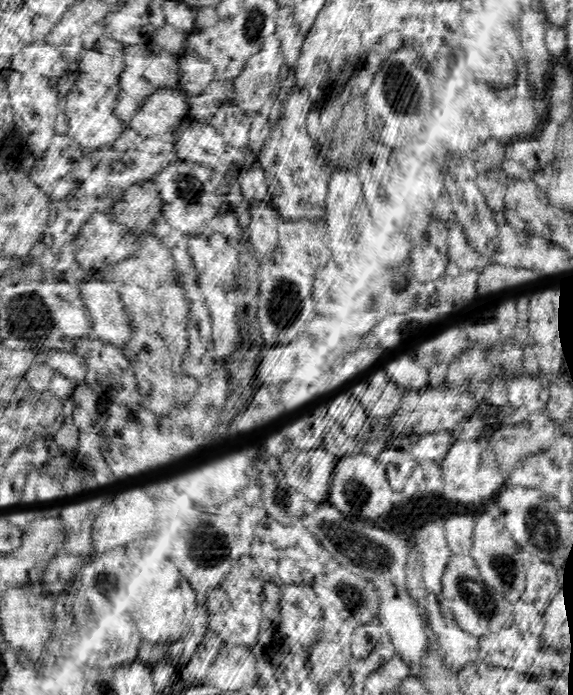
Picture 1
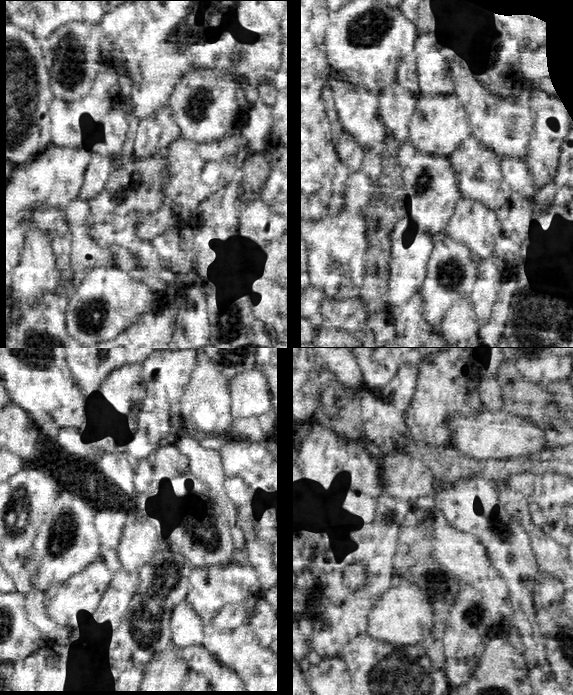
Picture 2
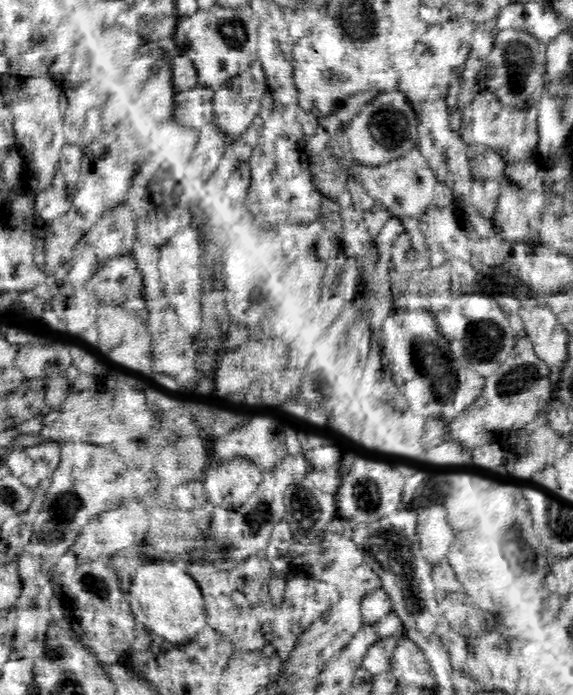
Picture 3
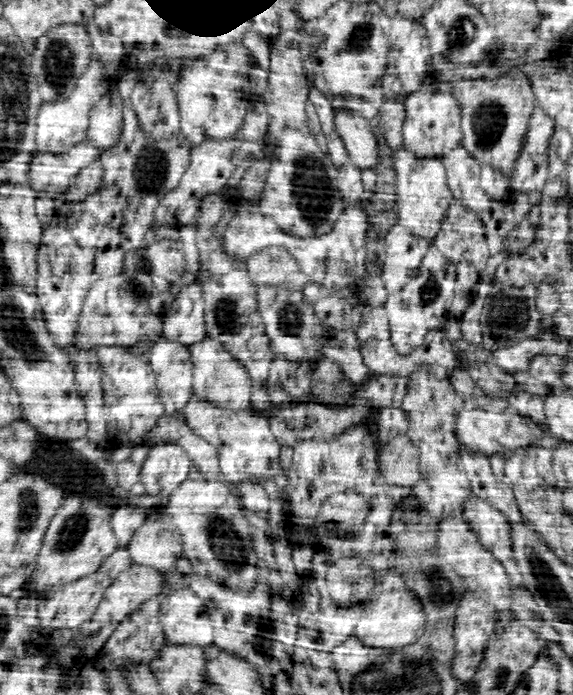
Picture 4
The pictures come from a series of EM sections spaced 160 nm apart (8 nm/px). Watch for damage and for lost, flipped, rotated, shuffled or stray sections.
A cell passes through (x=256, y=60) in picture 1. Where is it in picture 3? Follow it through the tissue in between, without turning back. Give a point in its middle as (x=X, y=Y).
(x=232, y=109)

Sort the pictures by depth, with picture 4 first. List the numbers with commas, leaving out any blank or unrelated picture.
4, 2, 3, 1

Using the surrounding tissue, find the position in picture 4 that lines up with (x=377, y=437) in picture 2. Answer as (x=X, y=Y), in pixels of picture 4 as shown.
(x=369, y=423)

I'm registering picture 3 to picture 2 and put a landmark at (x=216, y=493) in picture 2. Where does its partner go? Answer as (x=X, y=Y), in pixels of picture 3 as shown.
(x=345, y=487)

